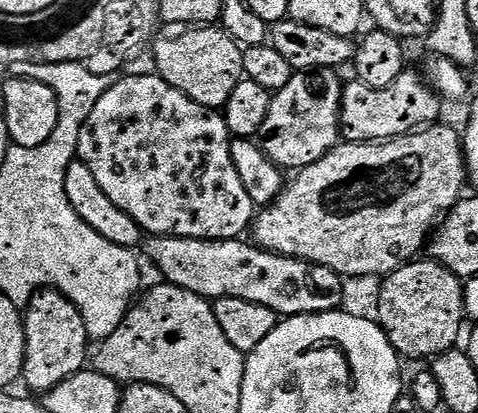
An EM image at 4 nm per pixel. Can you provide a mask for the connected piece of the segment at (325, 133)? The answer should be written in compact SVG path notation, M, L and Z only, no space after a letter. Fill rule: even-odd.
M317 68L315 72L296 72L273 95L270 114L262 122L258 147L281 170L299 170L318 162L341 143L340 103L344 97L341 73L331 68Z

